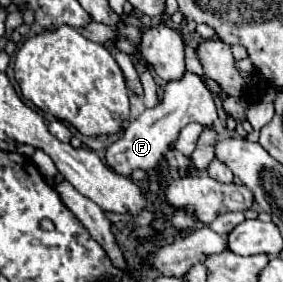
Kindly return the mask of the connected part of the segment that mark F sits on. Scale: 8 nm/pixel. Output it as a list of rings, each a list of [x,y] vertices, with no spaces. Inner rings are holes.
[[[184,71],[182,79],[178,81],[168,81],[164,87],[164,97],[162,103],[146,109],[138,119],[130,121],[128,129],[124,131],[124,135],[112,143],[106,151],[106,163],[112,171],[116,171],[118,175],[130,177],[130,173],[134,169],[144,169],[144,171],[152,171],[158,167],[158,163],[162,161],[164,151],[176,141],[180,129],[190,123],[196,121],[204,127],[210,127],[216,119],[216,107],[214,107],[214,99],[212,93],[208,91],[206,83],[192,71]]]

